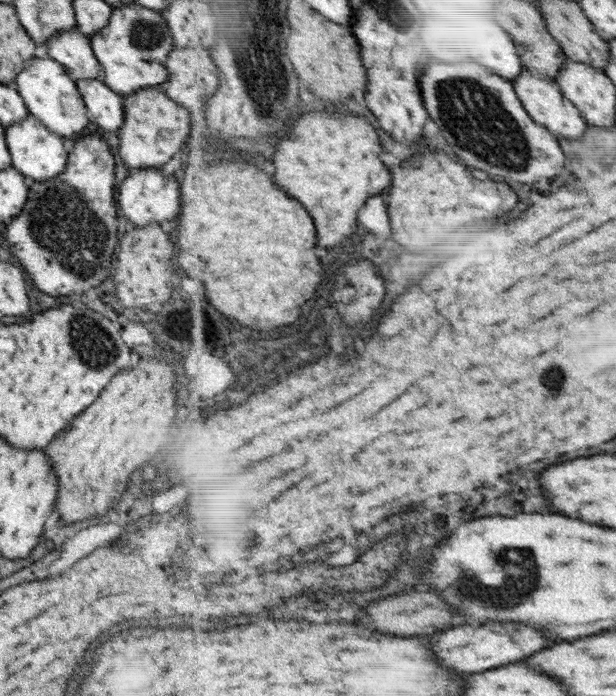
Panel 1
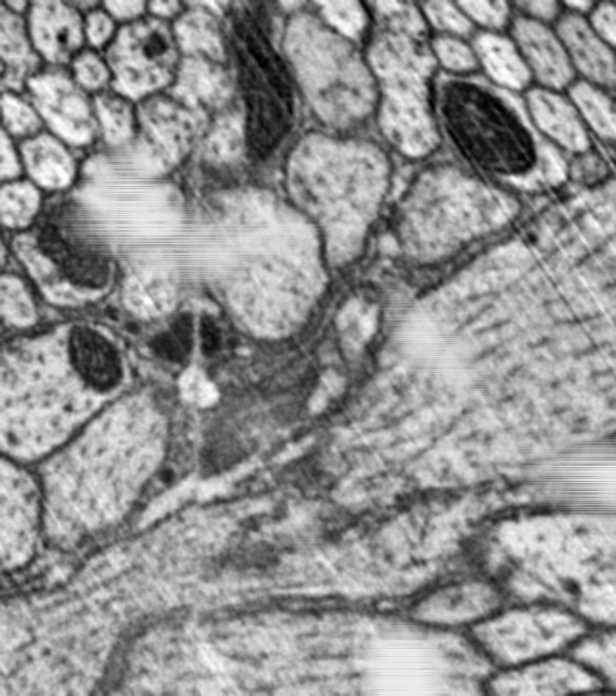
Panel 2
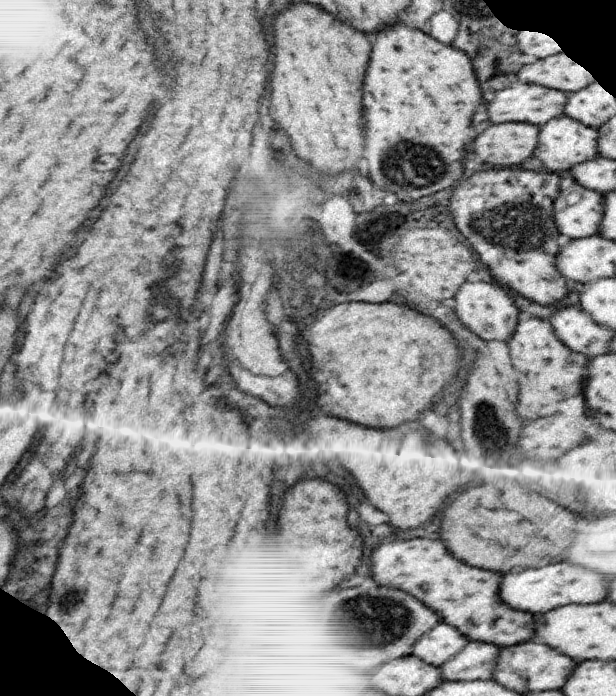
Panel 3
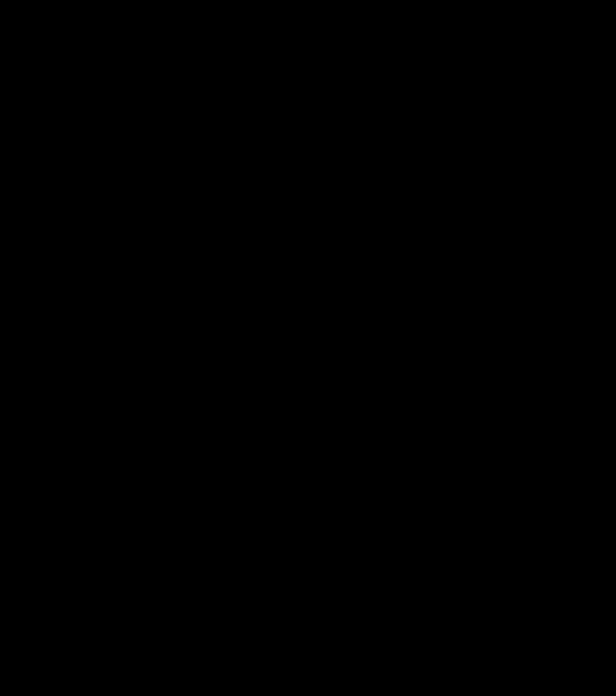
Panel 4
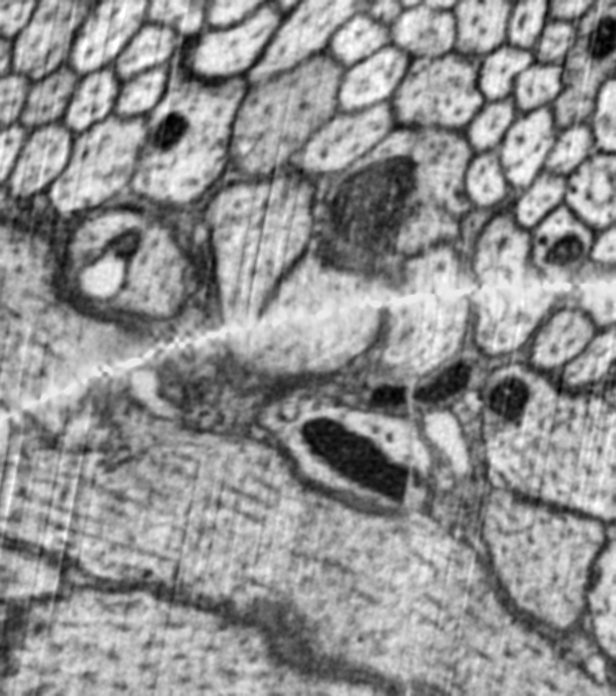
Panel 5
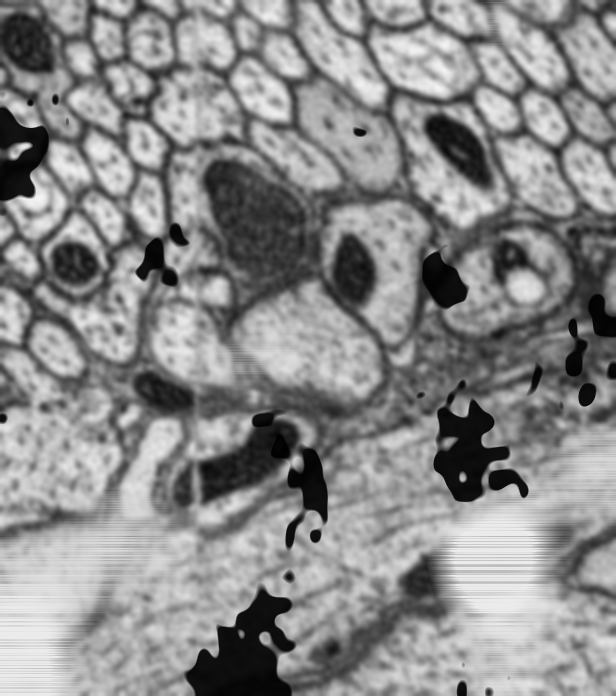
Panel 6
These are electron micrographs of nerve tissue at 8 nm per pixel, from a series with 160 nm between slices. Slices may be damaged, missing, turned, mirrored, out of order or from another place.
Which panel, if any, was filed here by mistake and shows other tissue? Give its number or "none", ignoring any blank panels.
none

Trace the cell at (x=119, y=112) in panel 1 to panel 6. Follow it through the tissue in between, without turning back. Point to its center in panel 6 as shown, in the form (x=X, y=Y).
(x=146, y=204)

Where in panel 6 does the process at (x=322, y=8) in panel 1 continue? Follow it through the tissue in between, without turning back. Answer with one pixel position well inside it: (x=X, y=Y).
(x=429, y=62)

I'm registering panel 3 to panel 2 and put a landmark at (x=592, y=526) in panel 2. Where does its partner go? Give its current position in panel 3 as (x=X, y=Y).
(x=0, y=463)

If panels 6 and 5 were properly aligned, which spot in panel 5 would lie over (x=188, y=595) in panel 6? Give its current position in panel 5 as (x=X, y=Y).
(x=418, y=597)

